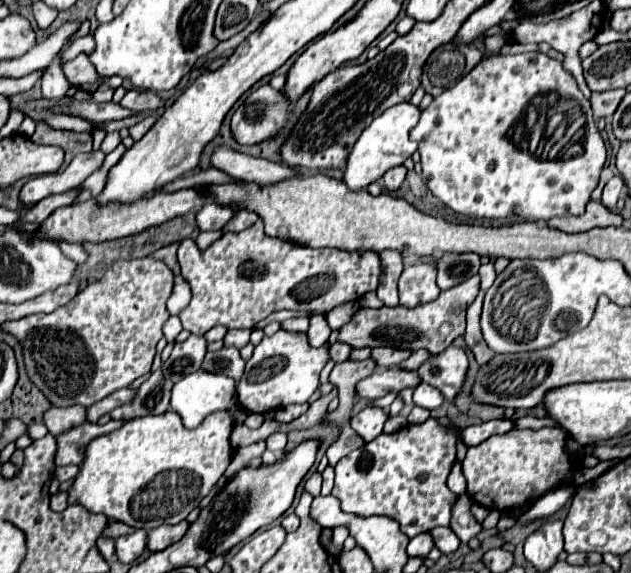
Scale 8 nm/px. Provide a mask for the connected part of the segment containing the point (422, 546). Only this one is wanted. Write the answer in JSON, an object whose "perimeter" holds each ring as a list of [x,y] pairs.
{"perimeter":[[[419,533],[417,537],[411,539],[411,543],[409,543],[409,547],[407,547],[407,555],[409,555],[409,557],[415,557],[415,555],[427,557],[427,553],[429,553],[433,547],[435,547],[435,545],[433,545],[433,537],[429,537],[429,533]]]}

